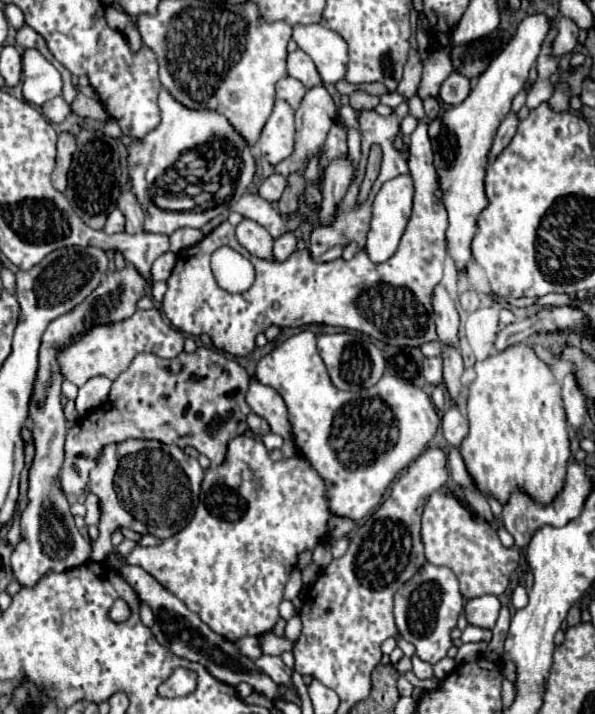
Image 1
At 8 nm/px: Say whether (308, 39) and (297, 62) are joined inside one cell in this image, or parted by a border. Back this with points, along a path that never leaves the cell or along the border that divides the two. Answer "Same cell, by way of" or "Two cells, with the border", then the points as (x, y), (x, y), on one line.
Two cells, with the border (299, 48), (303, 50), (303, 52), (306, 52), (313, 59), (313, 62), (315, 63), (315, 66), (317, 67), (319, 74), (321, 75), (322, 85)

